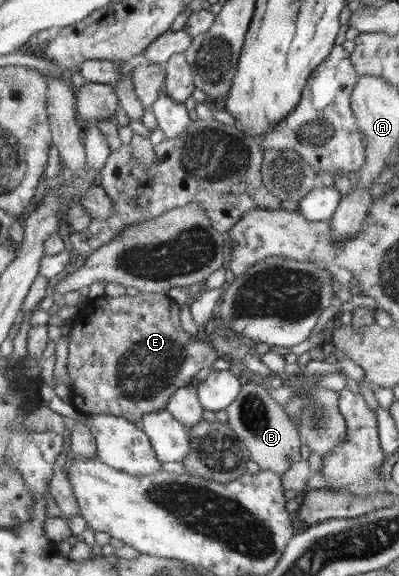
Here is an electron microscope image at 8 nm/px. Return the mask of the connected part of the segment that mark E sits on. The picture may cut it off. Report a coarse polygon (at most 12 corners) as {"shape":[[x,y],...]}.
{"shape":[[167,292],[74,318],[71,402],[140,423],[217,362]]}

